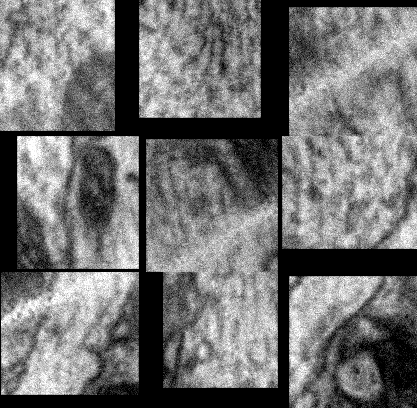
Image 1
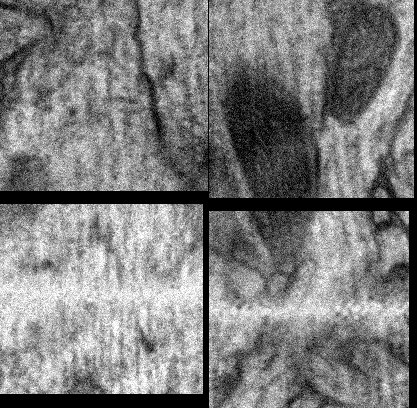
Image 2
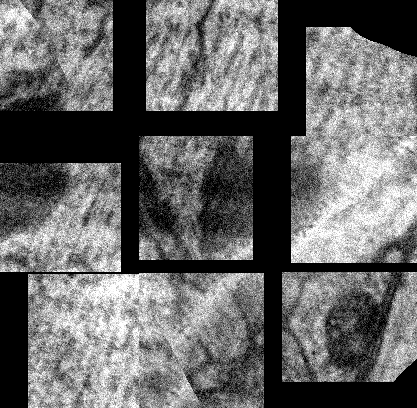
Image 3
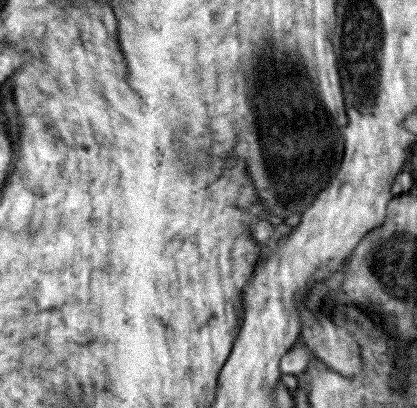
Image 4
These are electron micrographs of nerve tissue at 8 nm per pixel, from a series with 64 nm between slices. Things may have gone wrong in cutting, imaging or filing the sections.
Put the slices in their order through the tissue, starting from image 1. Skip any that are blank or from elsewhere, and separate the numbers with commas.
1, 4, 2, 3

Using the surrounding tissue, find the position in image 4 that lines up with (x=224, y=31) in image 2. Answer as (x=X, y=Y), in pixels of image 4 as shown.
(x=251, y=7)

